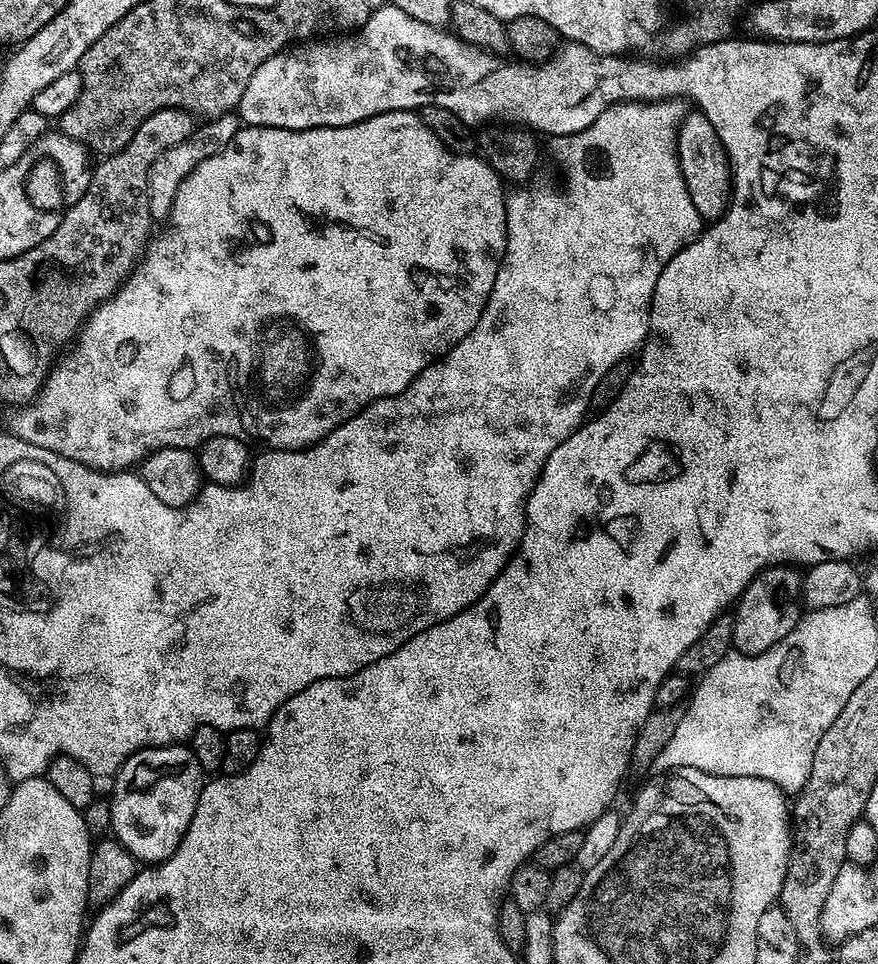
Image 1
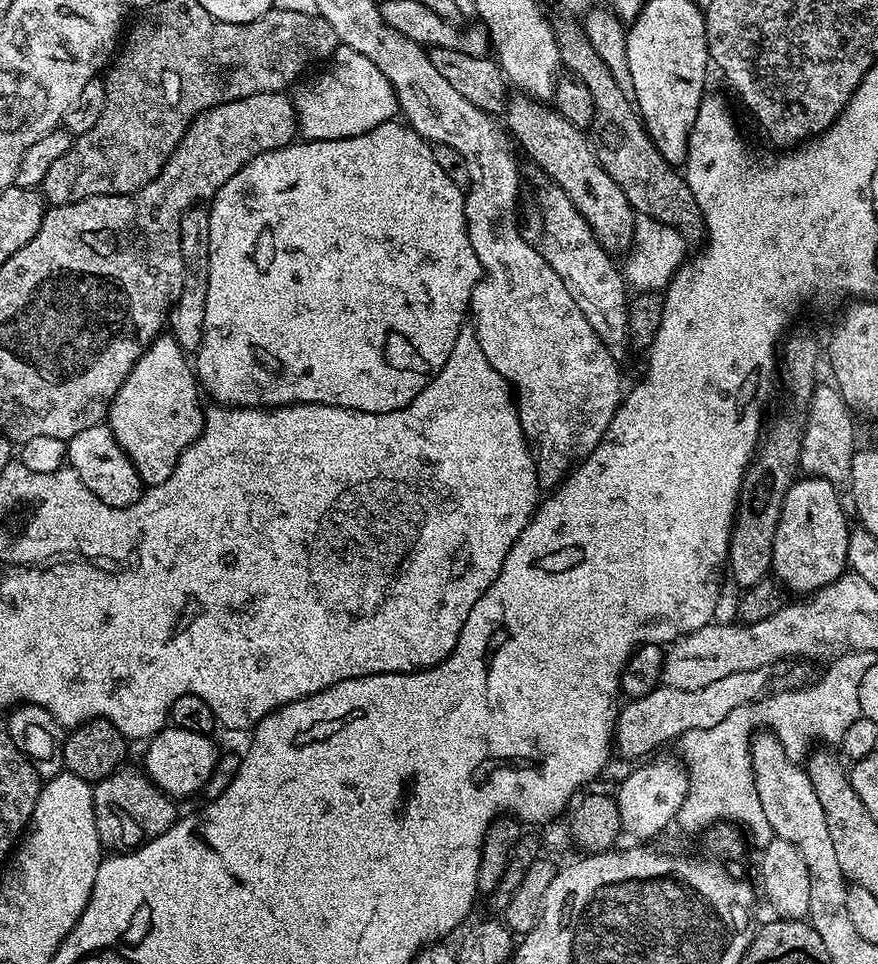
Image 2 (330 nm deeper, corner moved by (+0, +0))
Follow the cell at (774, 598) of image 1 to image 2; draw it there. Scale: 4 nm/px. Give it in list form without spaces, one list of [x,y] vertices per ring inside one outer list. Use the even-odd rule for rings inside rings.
[[[805,475],[790,486],[782,502],[782,514],[778,518],[778,530],[774,534],[774,554],[772,555],[771,575],[792,594],[811,594],[825,588],[830,582],[843,576],[848,568],[848,534],[850,523],[844,517],[840,505],[837,485],[824,480],[821,476]]]

